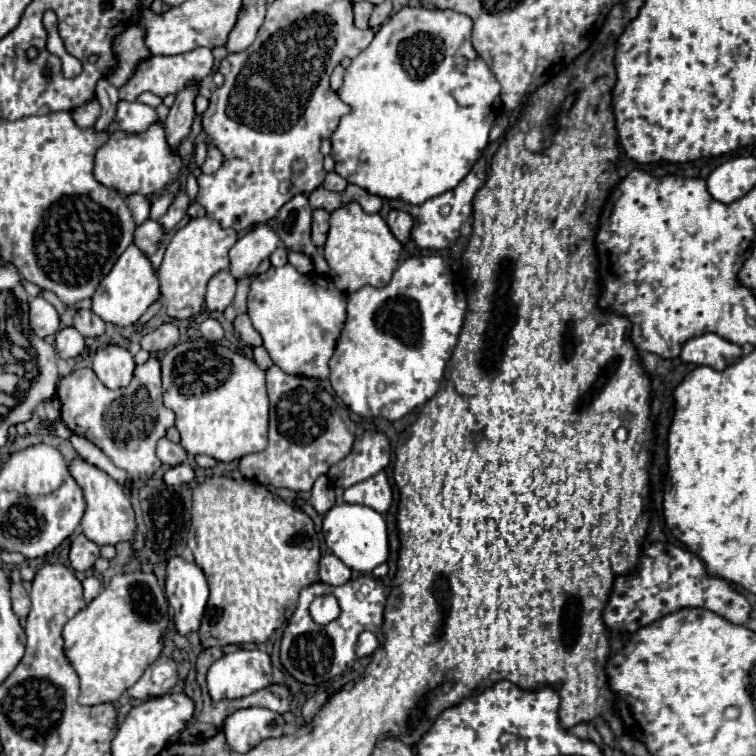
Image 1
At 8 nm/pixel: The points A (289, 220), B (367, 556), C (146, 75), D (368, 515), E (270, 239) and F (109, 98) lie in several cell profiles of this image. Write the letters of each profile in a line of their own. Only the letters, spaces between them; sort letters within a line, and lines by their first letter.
A
B D
C
E
F

